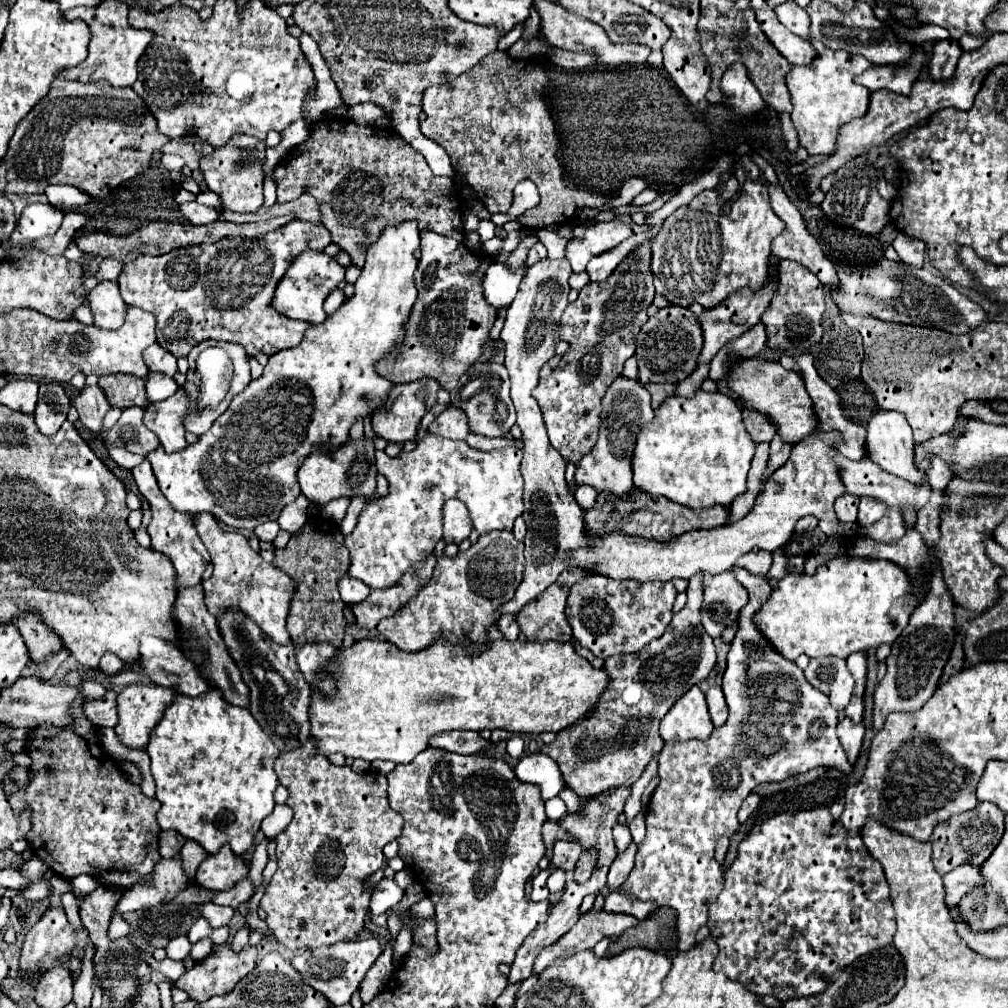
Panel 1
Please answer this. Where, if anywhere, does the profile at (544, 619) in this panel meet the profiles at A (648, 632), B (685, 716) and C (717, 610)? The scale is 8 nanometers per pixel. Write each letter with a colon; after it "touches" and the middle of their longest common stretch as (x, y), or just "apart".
A: touches (568, 597)
B: apart
C: apart

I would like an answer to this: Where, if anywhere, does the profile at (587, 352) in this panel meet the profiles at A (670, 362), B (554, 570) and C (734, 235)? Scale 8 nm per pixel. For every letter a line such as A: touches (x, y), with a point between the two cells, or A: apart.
A: touches (636, 336)
B: touches (544, 423)
C: touches (650, 266)

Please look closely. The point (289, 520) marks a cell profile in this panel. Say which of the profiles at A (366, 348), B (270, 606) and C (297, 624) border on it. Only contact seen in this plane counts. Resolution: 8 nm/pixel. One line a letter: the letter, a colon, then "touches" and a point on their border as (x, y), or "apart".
A: touches (287, 505)
B: apart
C: touches (302, 526)

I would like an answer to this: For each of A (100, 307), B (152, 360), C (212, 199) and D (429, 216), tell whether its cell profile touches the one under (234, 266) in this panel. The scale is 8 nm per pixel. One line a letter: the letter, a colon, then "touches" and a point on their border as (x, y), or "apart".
A: touches (120, 293)
B: touches (166, 349)
C: apart
D: touches (328, 231)

